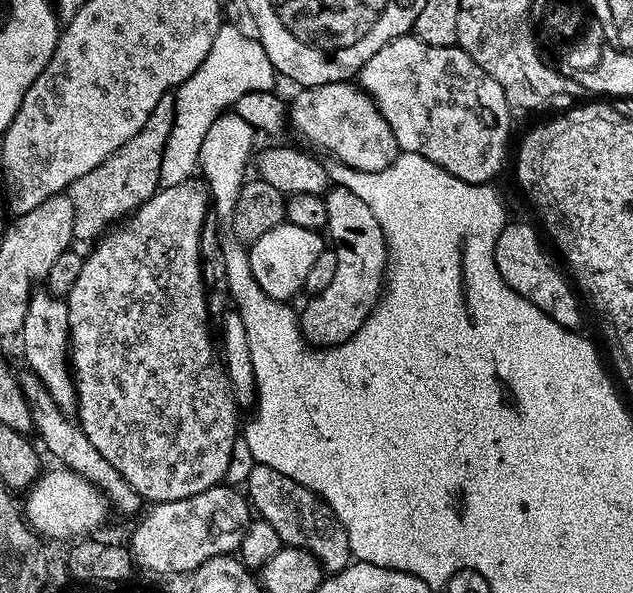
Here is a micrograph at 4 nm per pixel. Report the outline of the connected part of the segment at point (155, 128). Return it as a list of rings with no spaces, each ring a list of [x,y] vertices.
[[[172,94],[159,97],[159,105],[155,105],[151,117],[147,117],[147,125],[143,125],[143,129],[139,129],[139,133],[135,133],[131,141],[127,141],[119,150],[111,153],[107,161],[95,165],[91,173],[83,173],[83,177],[69,184],[67,194],[69,200],[73,202],[75,213],[74,240],[93,238],[96,240],[106,228],[136,211],[159,190],[161,187],[159,169],[163,165],[163,149],[167,145],[167,137],[171,137],[175,121],[173,101]]]

